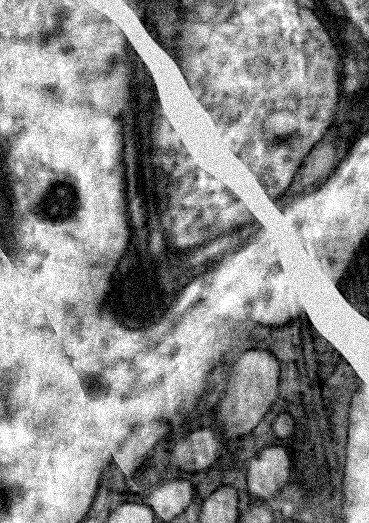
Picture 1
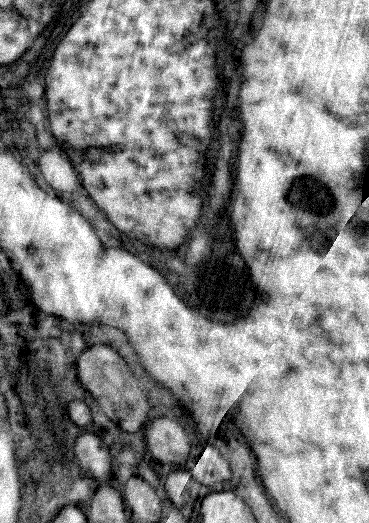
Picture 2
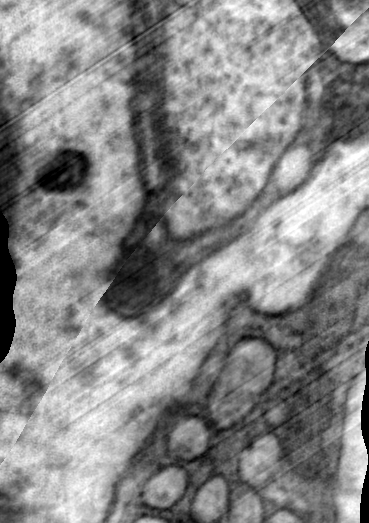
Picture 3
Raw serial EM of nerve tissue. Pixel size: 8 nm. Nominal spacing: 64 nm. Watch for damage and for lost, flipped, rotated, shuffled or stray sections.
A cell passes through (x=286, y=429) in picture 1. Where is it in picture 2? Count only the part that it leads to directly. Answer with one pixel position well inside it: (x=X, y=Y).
(x=79, y=410)

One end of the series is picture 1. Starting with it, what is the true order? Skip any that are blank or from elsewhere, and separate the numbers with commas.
1, 3, 2

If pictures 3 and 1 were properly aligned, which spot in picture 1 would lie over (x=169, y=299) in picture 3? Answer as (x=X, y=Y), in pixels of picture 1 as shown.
(x=171, y=313)

